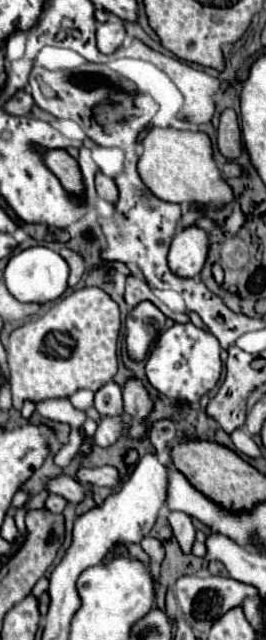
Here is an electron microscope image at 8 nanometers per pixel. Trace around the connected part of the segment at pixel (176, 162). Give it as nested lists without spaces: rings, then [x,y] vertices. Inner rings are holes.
[[[171,126],[151,128],[143,138],[137,172],[149,192],[165,202],[193,202],[207,208],[223,208],[233,202],[233,190],[215,164],[213,146],[205,132],[177,130]]]

